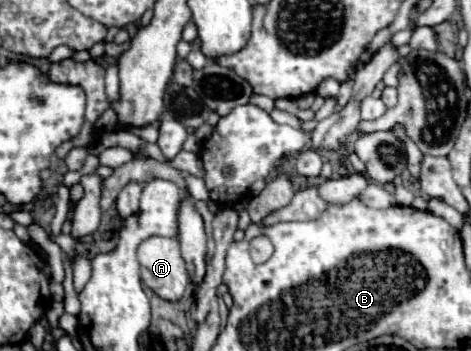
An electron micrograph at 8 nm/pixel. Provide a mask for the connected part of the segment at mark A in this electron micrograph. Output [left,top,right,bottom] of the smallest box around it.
[137,237,191,301]

